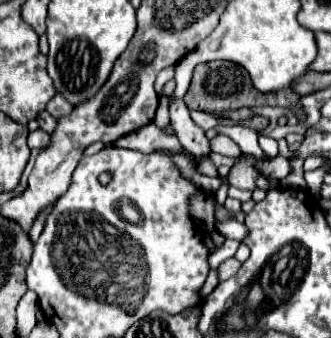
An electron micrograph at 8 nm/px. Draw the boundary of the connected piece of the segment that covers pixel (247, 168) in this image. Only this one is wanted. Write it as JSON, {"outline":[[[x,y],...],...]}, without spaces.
{"outline":[[[248,156],[246,160],[238,162],[232,170],[230,170],[230,186],[236,186],[240,190],[254,190],[256,188],[256,170],[254,170],[254,158]]]}

